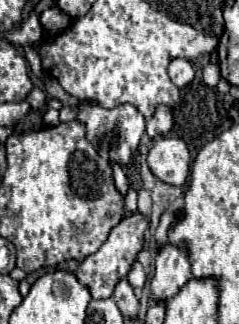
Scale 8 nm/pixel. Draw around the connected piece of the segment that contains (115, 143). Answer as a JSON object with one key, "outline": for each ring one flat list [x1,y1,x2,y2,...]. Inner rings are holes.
{"outline":[[80,105,76,119,86,125,86,137,96,147,96,151,100,151,100,155,110,159,112,163,120,165,130,163,134,149,144,135,144,117,134,105,118,105,114,109,104,109,100,105]]}

